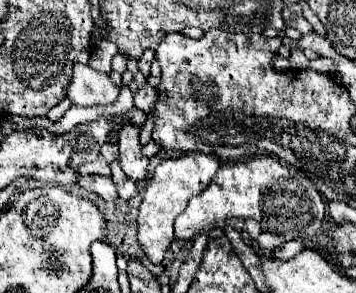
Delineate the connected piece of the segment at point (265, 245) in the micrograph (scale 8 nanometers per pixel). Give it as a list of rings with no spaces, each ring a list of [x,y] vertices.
[[[261,232],[261,234],[259,234],[259,238],[257,238],[259,248],[261,248],[261,250],[265,250],[265,252],[271,252],[273,248],[281,246],[283,242],[285,242],[285,238],[281,238],[281,236],[273,236],[273,234],[269,234],[269,232]]]

